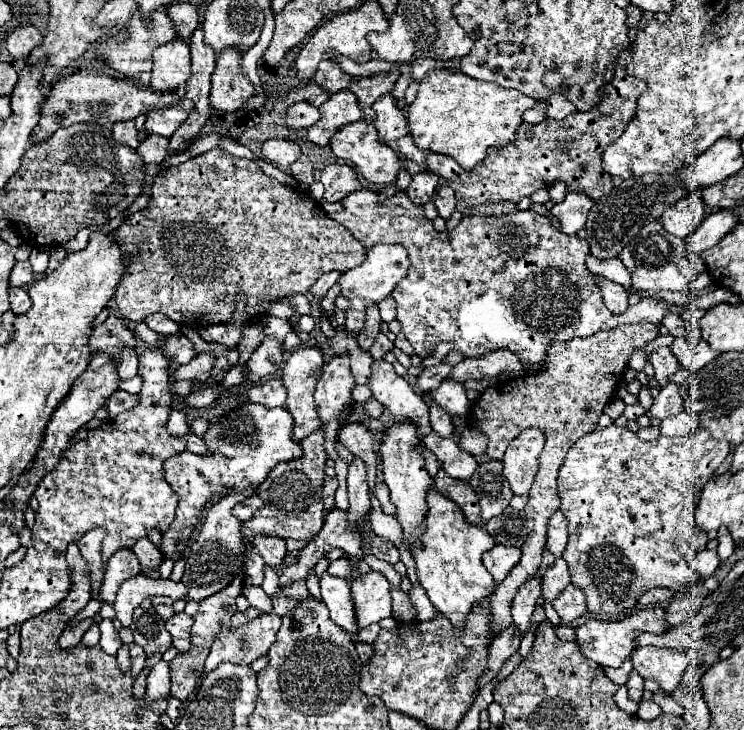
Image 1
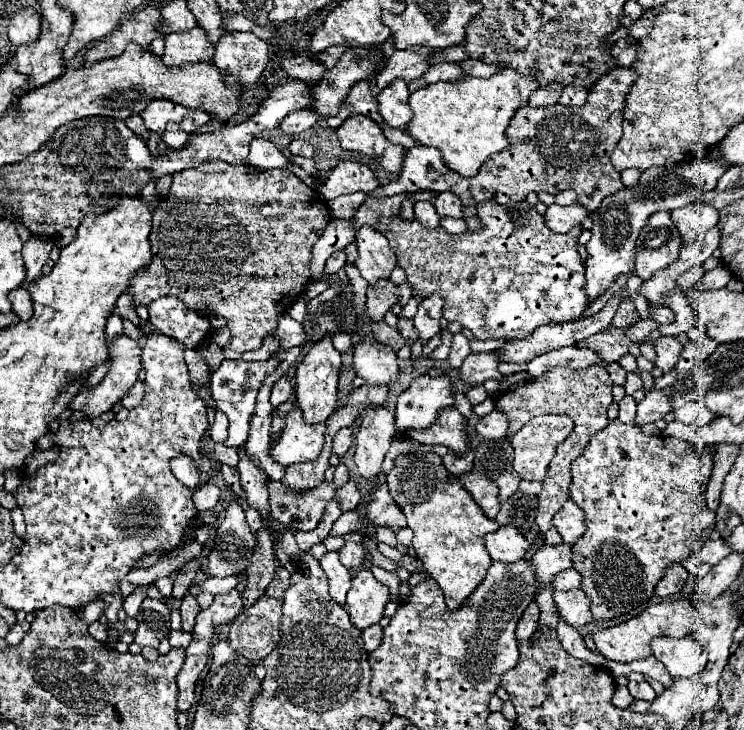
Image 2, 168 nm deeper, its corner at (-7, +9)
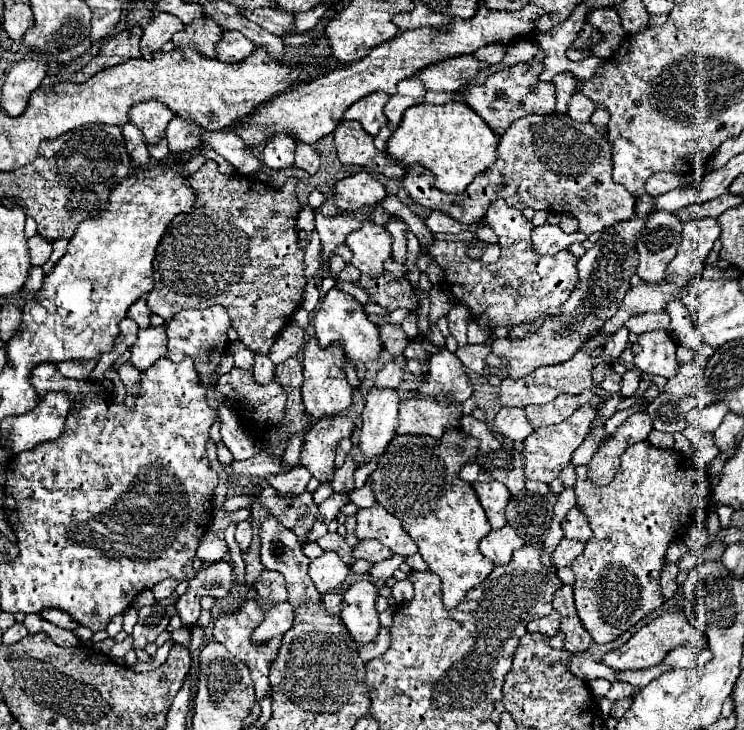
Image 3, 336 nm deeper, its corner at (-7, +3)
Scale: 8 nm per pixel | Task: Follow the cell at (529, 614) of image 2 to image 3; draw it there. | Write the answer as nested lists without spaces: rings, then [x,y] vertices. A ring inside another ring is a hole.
[[[556,611],[528,623],[528,633],[540,633],[546,637],[554,637],[558,631],[560,631],[560,615]]]

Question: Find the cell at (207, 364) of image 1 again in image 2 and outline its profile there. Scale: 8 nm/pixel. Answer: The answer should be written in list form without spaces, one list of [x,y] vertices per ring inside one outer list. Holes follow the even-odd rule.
[[[204,161],[204,165],[192,167],[192,169],[184,169],[172,175],[172,187],[168,197],[164,197],[160,201],[160,205],[156,207],[154,215],[152,215],[152,233],[150,233],[150,241],[152,241],[152,261],[146,269],[140,269],[134,273],[134,277],[130,279],[128,285],[128,293],[132,295],[134,305],[150,305],[154,299],[162,297],[162,295],[174,295],[180,297],[180,301],[184,301],[184,305],[192,311],[196,311],[198,315],[220,315],[228,321],[228,329],[230,329],[230,345],[222,347],[222,353],[226,359],[238,359],[244,351],[250,349],[258,349],[262,345],[264,335],[272,333],[272,329],[276,329],[276,317],[280,313],[286,313],[284,309],[288,309],[304,291],[304,287],[312,281],[312,271],[310,271],[310,261],[312,261],[312,245],[318,241],[320,233],[324,231],[324,227],[328,227],[328,223],[332,223],[332,217],[328,213],[326,203],[321,201],[316,190],[306,186],[296,175],[284,169],[268,169],[268,171],[258,171],[252,165],[228,165],[226,161]]]

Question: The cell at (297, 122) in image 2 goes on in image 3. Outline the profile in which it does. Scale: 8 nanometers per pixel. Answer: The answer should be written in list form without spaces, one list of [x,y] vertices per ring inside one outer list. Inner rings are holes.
[[[272,139],[272,143],[264,147],[262,163],[272,171],[282,171],[286,167],[292,167],[294,149],[296,149],[296,143],[292,143],[292,139]]]

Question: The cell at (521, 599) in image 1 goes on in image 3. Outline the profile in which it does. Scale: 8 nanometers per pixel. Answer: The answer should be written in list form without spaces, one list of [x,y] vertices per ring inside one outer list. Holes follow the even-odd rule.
[[[564,537],[560,541],[560,545],[552,553],[552,565],[556,569],[562,569],[562,567],[570,565],[582,551],[584,551],[584,543],[582,541],[574,541],[574,539],[566,539]]]

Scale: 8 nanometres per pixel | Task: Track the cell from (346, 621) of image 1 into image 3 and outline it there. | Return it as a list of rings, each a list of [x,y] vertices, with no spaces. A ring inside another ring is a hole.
[[[332,551],[322,553],[320,557],[312,559],[308,565],[308,575],[318,589],[318,593],[328,593],[340,587],[340,583],[348,577],[350,567],[340,561],[340,557]]]

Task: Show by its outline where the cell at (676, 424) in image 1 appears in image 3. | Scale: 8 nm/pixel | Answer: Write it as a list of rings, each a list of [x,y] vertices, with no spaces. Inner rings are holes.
[[[714,401],[710,405],[700,405],[700,407],[694,407],[686,419],[688,419],[688,425],[692,427],[698,427],[702,431],[716,431],[716,427],[722,423],[724,415],[728,413],[728,405],[724,401]]]

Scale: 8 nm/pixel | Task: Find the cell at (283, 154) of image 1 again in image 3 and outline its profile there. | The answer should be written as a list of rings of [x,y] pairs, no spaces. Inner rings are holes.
[[[298,143],[298,147],[296,147],[296,167],[300,167],[300,169],[308,171],[310,175],[314,175],[320,169],[318,153],[310,145]]]

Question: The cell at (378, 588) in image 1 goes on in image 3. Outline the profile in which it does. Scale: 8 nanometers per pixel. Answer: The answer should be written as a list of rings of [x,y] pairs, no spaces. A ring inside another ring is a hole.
[[[362,579],[348,587],[344,593],[344,607],[342,607],[342,623],[350,637],[358,645],[366,645],[376,639],[380,621],[374,601],[378,597],[378,587],[368,579]]]

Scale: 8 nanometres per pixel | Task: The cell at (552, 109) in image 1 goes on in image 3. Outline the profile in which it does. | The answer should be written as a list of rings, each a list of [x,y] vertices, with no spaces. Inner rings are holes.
[[[576,93],[572,95],[570,99],[570,109],[568,109],[568,115],[572,121],[578,121],[578,123],[588,123],[590,117],[594,113],[594,103],[588,101],[582,93]]]

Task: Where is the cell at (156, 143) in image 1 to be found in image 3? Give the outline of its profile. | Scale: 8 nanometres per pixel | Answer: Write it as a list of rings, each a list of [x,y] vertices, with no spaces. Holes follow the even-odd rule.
[[[178,115],[168,123],[166,135],[168,135],[168,145],[172,153],[198,149],[202,145],[202,139],[200,139],[202,129],[192,119],[184,119]]]

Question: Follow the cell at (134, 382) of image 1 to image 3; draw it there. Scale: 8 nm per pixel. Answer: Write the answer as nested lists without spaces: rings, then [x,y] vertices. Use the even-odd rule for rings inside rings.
[[[126,361],[118,367],[118,375],[120,375],[122,383],[126,385],[126,389],[130,389],[138,395],[138,375],[140,375],[140,371],[136,371],[136,367],[130,361]]]

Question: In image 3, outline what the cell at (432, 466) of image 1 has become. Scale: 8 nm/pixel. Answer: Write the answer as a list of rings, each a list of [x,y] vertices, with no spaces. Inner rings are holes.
[[[472,463],[472,465],[464,465],[462,471],[460,471],[460,479],[462,481],[468,481],[468,483],[476,483],[476,481],[490,481],[490,475],[478,465],[478,463]]]

